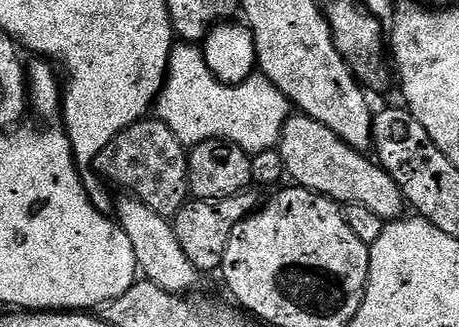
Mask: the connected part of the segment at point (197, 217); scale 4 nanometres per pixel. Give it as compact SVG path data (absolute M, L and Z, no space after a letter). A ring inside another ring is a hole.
M247 189L227 199L190 201L173 216L176 241L180 241L180 249L184 249L184 257L192 261L192 265L199 273L217 272L221 268L224 249L228 249L232 229L236 229L236 225L240 225L259 210L260 202L258 203L257 193L259 194L257 190Z

